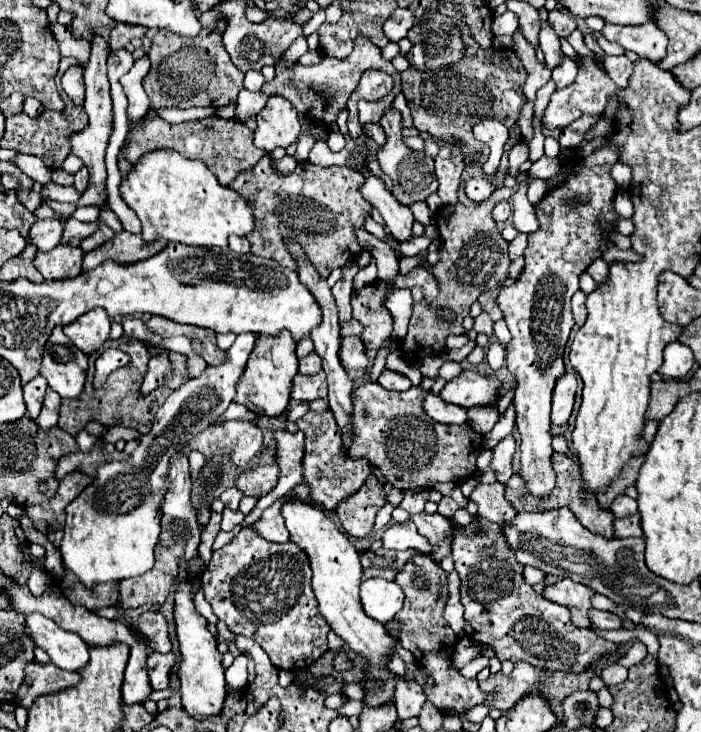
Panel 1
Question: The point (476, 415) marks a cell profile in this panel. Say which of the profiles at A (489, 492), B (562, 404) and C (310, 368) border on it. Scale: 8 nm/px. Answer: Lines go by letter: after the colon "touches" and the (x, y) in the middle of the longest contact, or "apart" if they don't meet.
A: apart
B: apart
C: apart

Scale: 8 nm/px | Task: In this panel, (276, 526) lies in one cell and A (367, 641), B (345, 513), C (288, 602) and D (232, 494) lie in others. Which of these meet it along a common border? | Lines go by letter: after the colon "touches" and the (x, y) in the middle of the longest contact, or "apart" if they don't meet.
A: touches (283, 517)
B: apart
C: touches (268, 539)
D: apart

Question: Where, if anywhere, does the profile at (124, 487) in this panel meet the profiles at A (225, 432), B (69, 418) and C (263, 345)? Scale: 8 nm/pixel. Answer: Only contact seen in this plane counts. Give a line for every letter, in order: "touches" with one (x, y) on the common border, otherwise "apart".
A: touches (197, 434)
B: touches (151, 424)
C: touches (244, 368)

